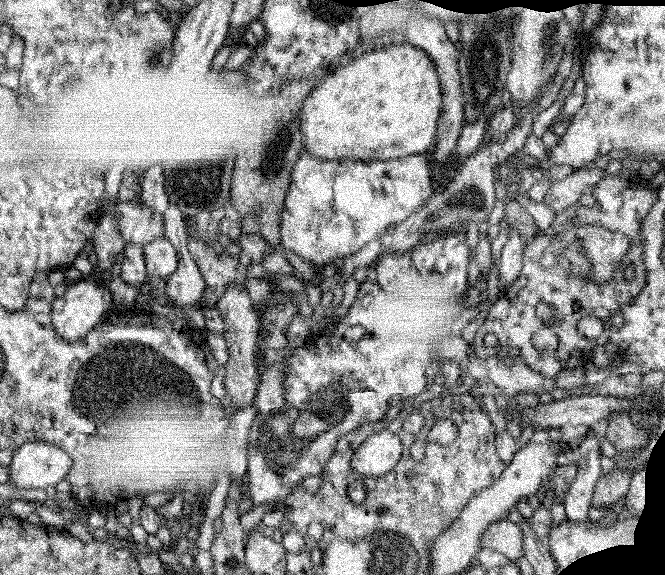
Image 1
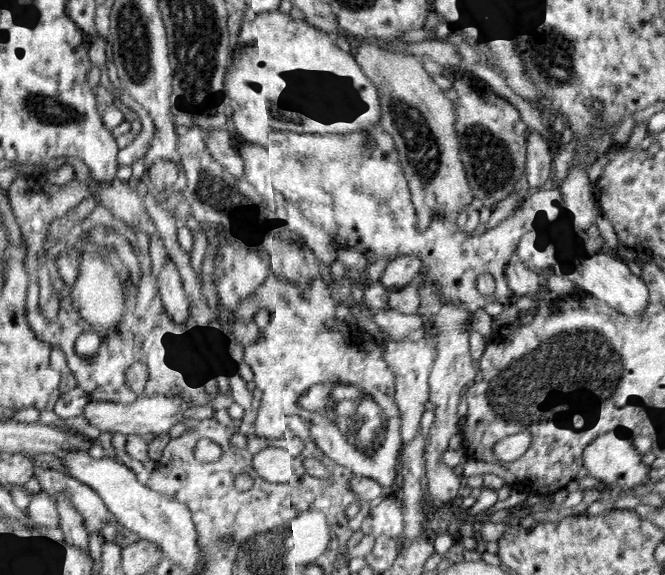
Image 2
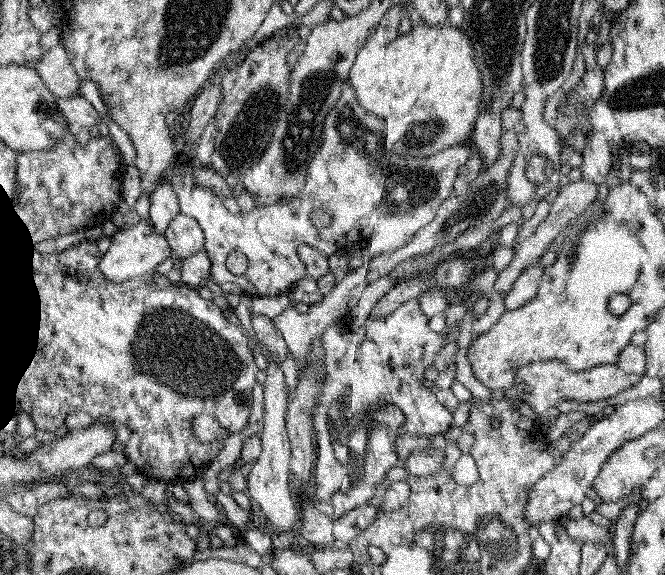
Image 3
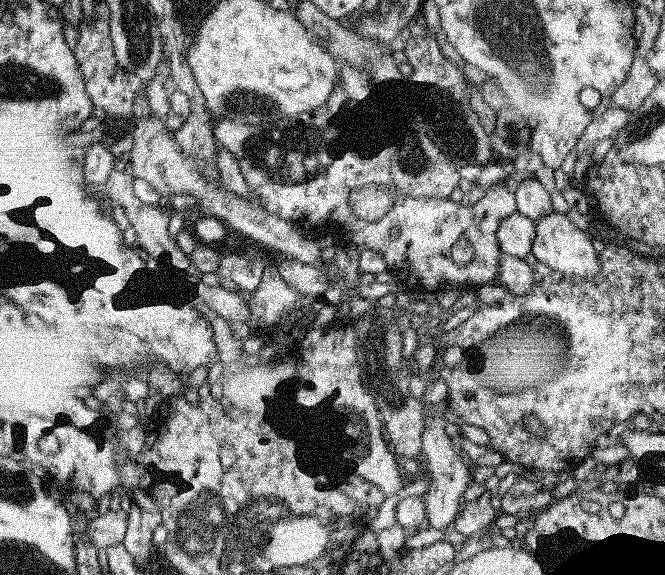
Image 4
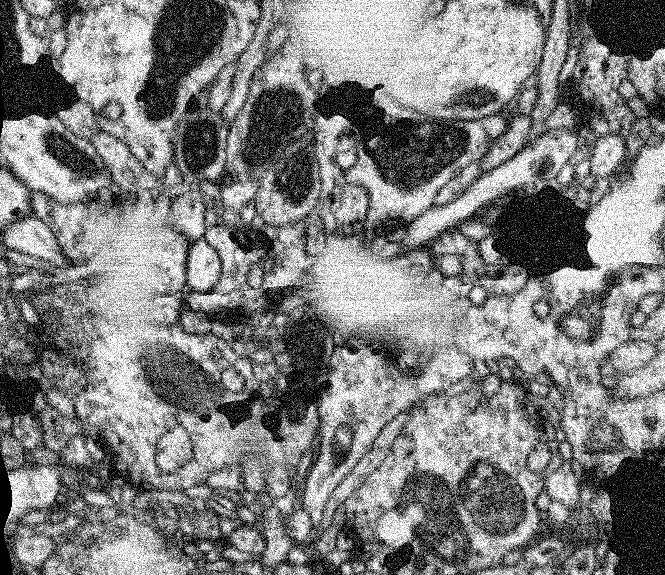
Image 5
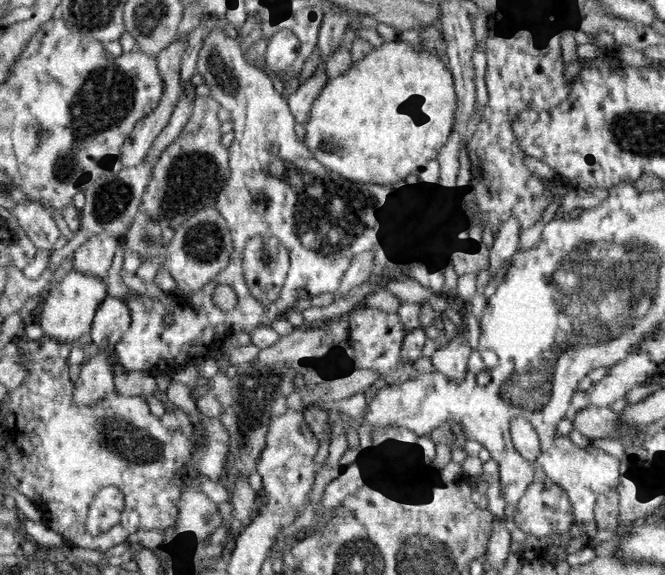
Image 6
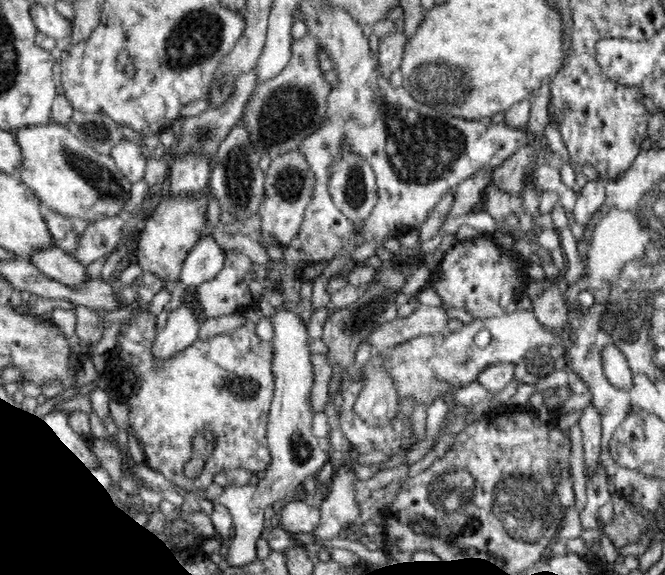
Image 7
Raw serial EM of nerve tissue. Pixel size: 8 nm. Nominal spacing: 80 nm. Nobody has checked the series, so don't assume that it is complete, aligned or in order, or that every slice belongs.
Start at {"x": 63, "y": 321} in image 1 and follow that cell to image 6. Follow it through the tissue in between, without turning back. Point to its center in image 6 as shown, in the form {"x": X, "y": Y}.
{"x": 67, "y": 314}

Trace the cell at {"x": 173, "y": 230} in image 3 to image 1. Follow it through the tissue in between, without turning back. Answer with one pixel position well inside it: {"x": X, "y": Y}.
{"x": 160, "y": 260}

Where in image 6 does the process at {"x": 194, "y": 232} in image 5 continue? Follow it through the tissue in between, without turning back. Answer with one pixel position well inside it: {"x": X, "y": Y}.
{"x": 94, "y": 258}

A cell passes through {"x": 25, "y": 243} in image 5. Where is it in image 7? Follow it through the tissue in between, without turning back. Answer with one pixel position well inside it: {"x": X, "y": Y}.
{"x": 64, "y": 269}

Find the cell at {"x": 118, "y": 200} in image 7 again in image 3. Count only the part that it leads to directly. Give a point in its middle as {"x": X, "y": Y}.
{"x": 11, "y": 102}

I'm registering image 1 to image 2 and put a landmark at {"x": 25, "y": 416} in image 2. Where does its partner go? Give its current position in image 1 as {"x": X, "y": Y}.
{"x": 625, "y": 385}

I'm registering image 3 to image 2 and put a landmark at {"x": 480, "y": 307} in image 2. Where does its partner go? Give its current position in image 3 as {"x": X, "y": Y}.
{"x": 246, "y": 283}

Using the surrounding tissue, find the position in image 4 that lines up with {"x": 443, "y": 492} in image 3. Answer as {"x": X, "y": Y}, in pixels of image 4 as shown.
{"x": 250, "y": 467}

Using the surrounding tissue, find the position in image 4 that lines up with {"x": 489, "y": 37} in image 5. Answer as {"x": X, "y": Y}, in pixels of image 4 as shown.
{"x": 226, "y": 39}

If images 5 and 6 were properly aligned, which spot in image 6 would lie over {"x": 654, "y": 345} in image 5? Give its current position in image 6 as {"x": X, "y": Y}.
{"x": 599, "y": 409}

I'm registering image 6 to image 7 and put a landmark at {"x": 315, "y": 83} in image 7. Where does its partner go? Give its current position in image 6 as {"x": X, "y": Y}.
{"x": 225, "y": 147}

